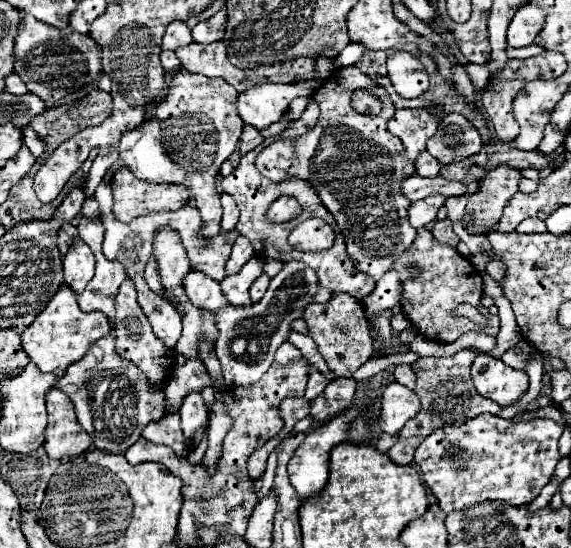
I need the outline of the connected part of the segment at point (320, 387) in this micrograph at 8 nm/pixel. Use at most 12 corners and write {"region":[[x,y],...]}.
{"region":[[309,365],[305,397],[311,401],[325,391],[329,379]]}

